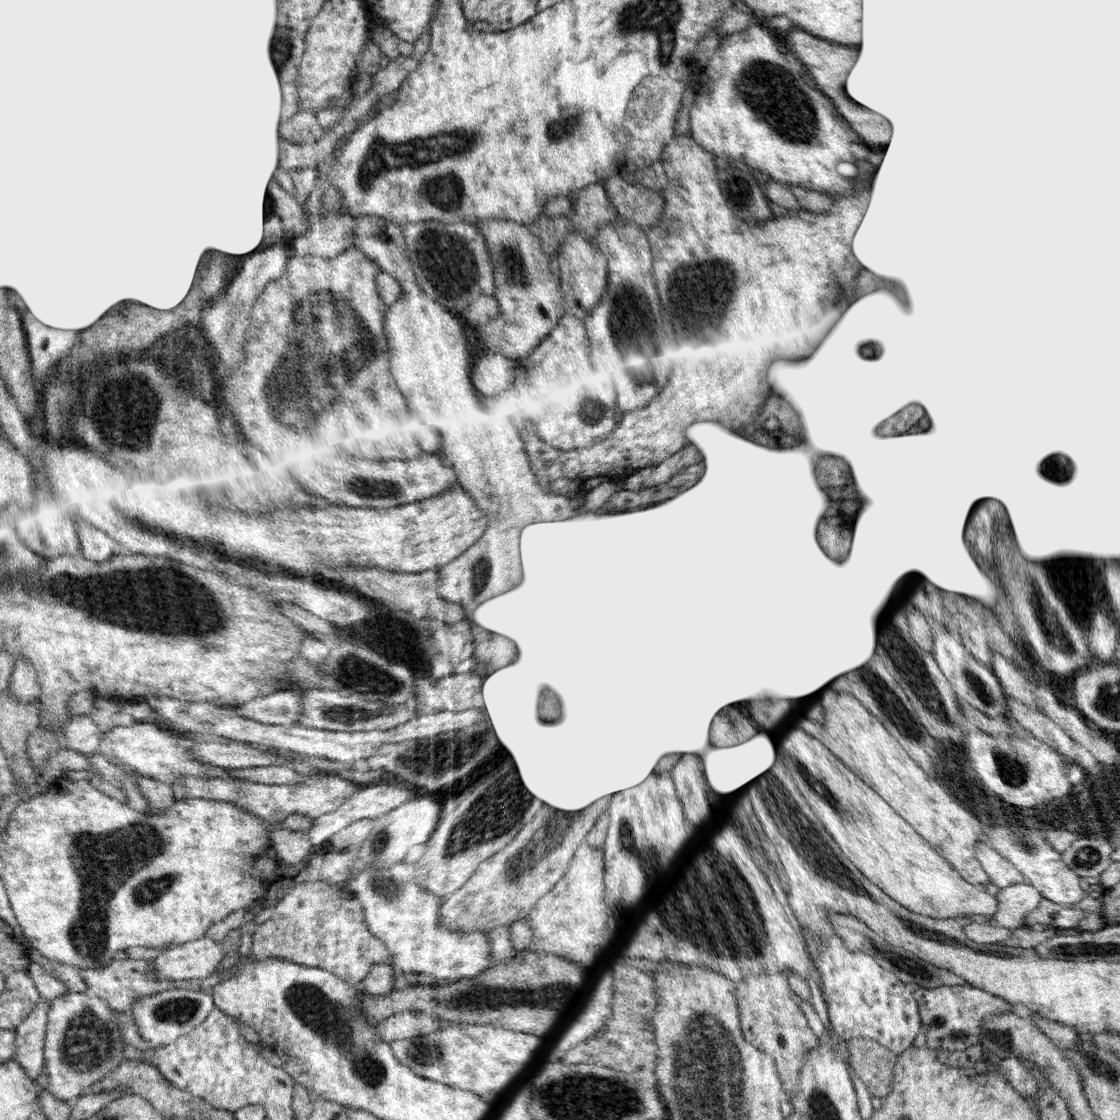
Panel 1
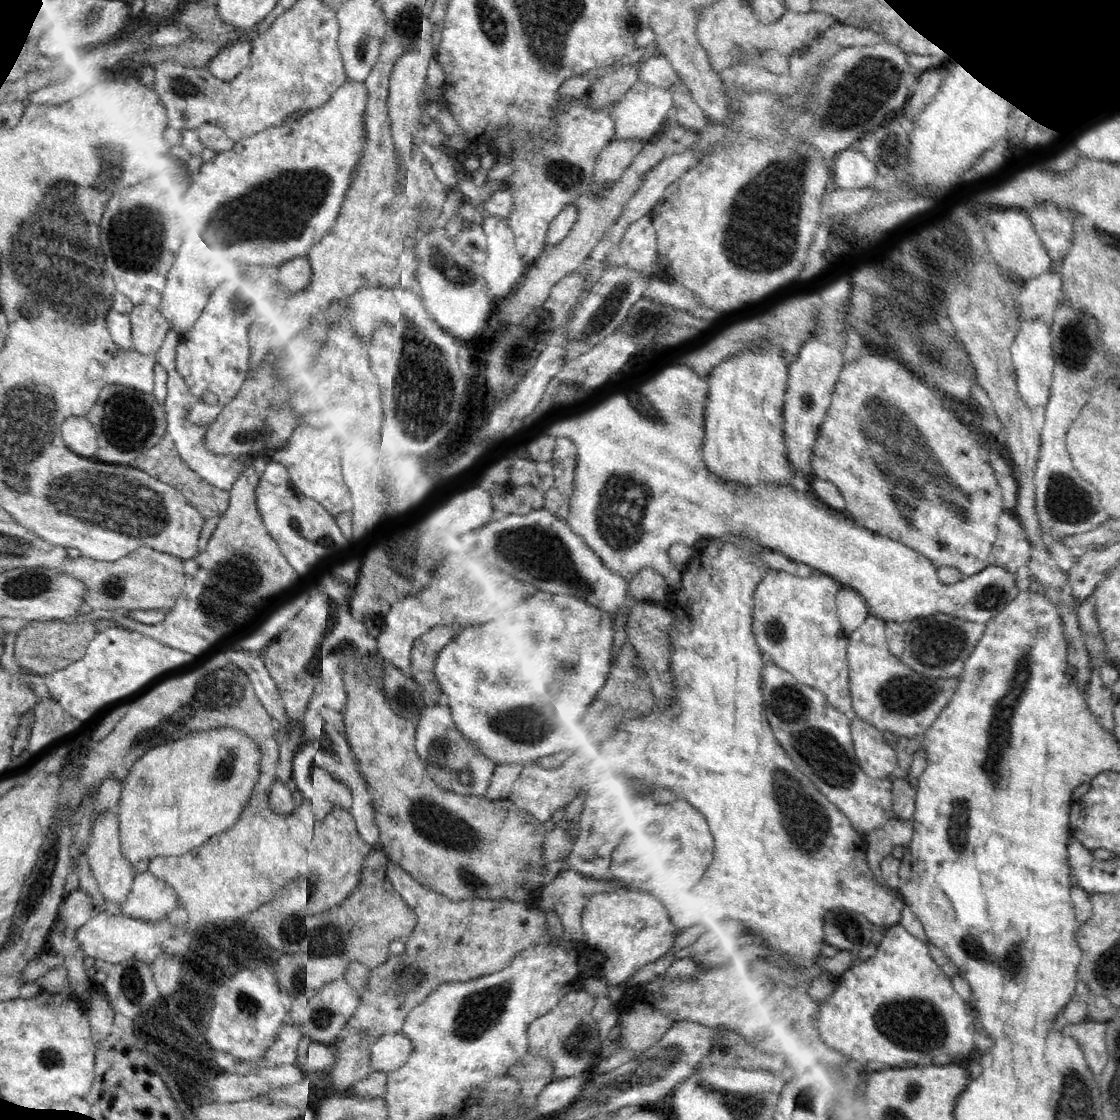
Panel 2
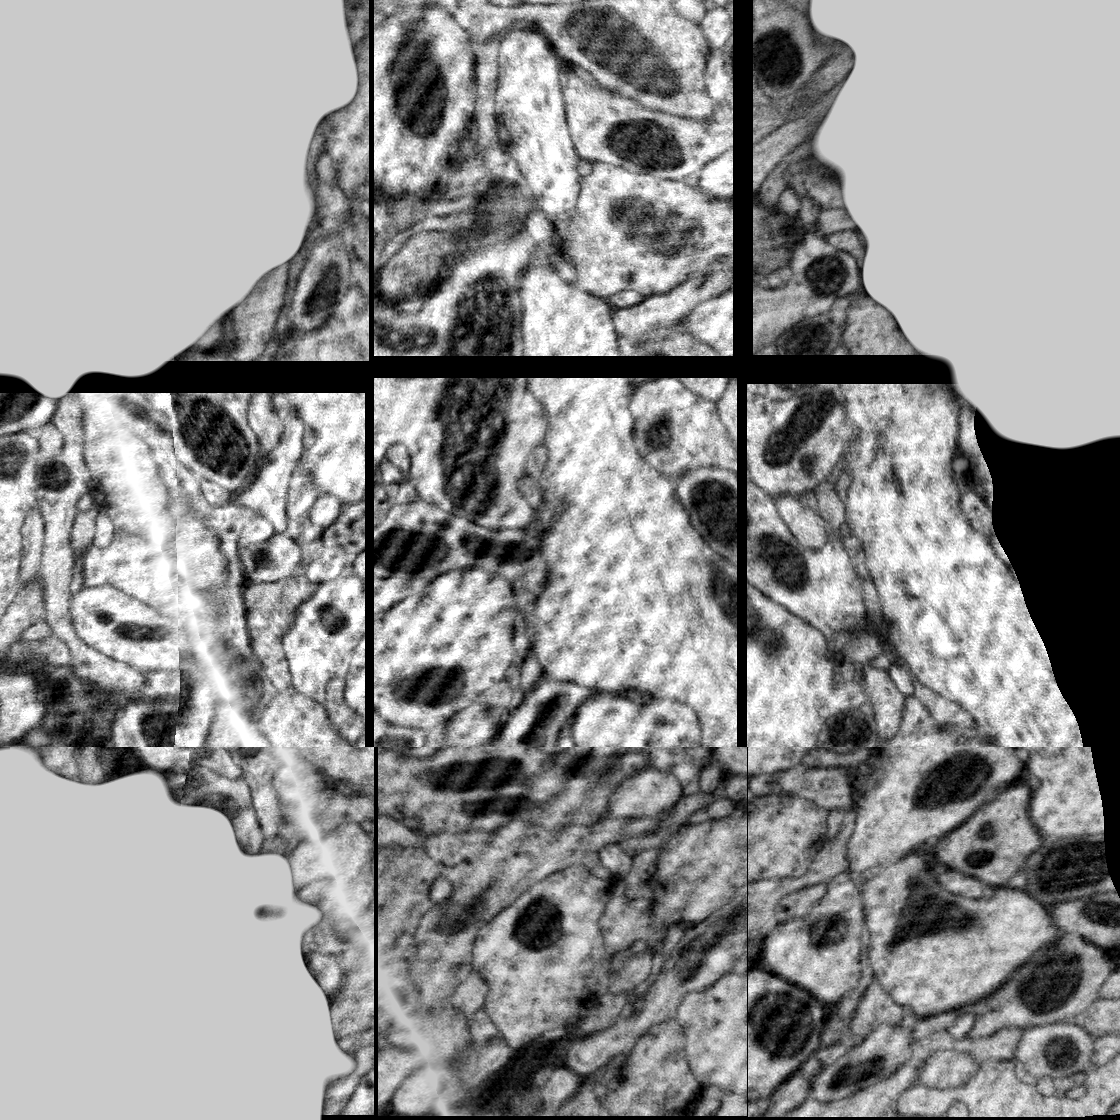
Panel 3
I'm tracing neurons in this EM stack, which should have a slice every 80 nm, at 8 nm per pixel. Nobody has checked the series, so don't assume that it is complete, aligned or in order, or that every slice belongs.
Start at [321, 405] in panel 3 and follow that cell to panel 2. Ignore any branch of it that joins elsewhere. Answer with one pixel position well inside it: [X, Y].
[640, 481]

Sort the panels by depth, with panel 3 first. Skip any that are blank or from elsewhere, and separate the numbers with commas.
3, 2, 1

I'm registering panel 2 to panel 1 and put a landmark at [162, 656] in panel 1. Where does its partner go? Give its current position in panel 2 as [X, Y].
[713, 192]

